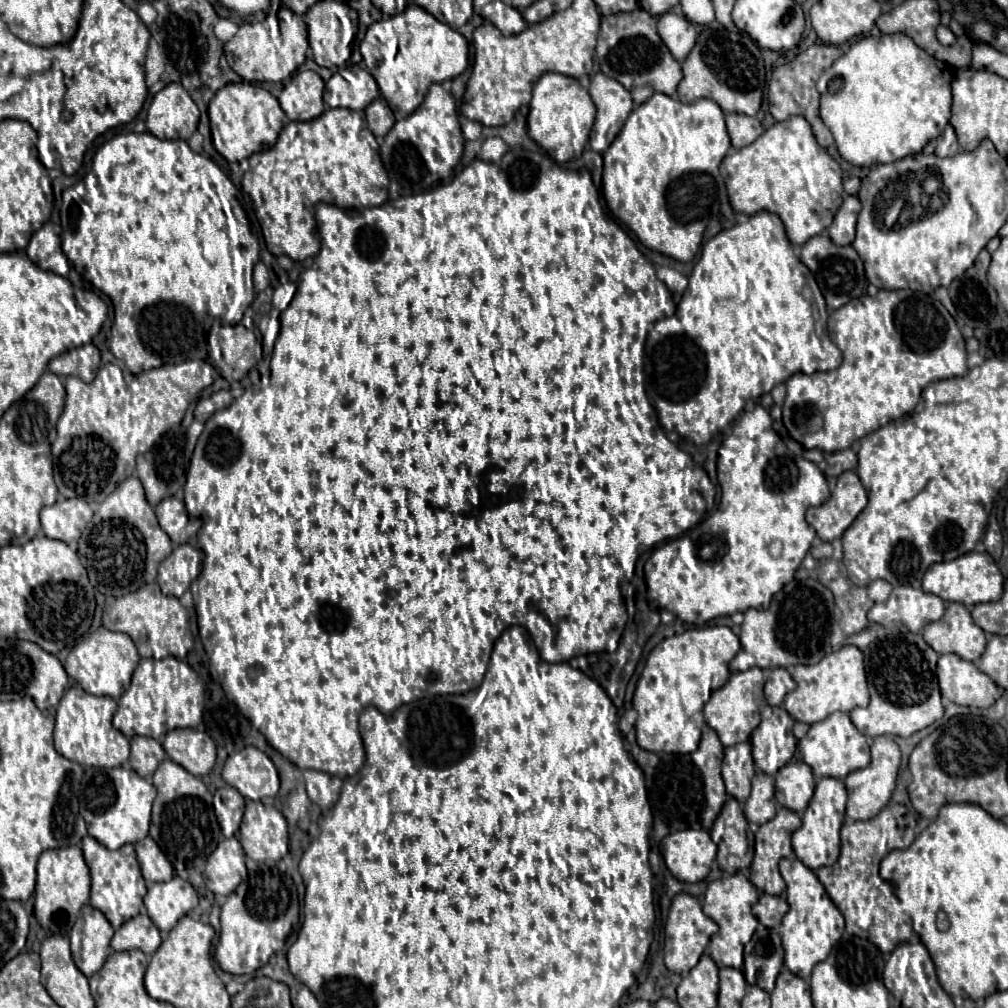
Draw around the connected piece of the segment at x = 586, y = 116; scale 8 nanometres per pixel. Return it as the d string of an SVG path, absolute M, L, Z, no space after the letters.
M545 73L535 83L533 99L529 103L527 133L557 163L565 163L569 159L581 157L591 133L593 121L595 121L595 105L587 89L583 89L577 79L561 75L561 73Z

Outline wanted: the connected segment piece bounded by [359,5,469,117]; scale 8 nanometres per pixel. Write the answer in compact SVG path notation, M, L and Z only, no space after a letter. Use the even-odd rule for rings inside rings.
M411 5L399 15L373 23L360 44L360 53L363 43L365 51L379 51L379 57L391 61L387 65L389 79L385 81L385 85L379 85L379 89L381 95L387 99L389 107L393 111L399 111L403 117L411 115L417 105L421 105L431 83L443 83L445 79L453 79L461 75L469 65L469 45L465 37L449 25L439 23L431 13L425 13L425 9L421 9L419 5ZM369 37L375 37L375 43Z

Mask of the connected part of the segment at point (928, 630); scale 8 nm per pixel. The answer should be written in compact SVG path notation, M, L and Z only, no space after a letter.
M949 603L943 619L929 623L925 627L923 637L937 653L955 653L955 655L959 655L961 659L967 659L967 661L977 661L981 657L981 653L985 651L985 645L987 645L983 629L973 623L969 609L965 609L965 605L961 605L961 603Z

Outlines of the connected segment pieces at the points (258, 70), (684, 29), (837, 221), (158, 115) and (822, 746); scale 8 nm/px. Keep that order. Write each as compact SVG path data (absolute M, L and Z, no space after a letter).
M281 7L275 15L268 14L265 21L243 23L237 35L225 43L225 55L231 69L255 83L282 82L290 78L291 73L303 65L307 49L307 25L287 7Z
M671 11L659 17L659 33L667 49L673 53L673 57L677 57L679 63L685 61L697 41L695 25L685 21L683 15L675 15Z
M847 195L843 205L837 211L837 217L833 219L833 225L829 227L829 237L835 245L851 245L853 243L859 211L861 211L861 203L857 201L857 197Z
M169 83L165 85L151 101L149 113L147 113L147 131L153 133L159 139L189 139L199 123L199 109L189 97L189 93L181 87L181 83Z
M831 713L827 719L813 723L811 729L807 731L807 735L797 743L803 761L813 769L813 775L817 779L821 777L835 777L835 779L843 779L847 777L851 771L855 769L863 769L869 765L871 755L869 755L869 743L867 737L863 733L859 733L855 729L855 725L851 723L847 713Z

